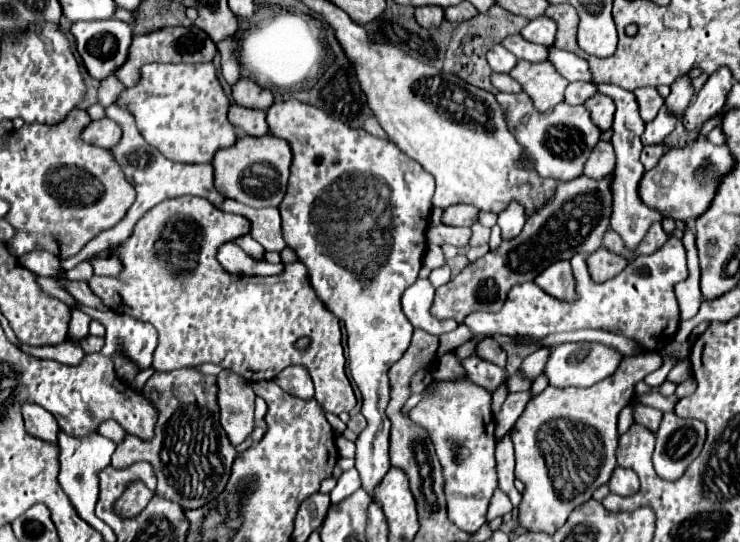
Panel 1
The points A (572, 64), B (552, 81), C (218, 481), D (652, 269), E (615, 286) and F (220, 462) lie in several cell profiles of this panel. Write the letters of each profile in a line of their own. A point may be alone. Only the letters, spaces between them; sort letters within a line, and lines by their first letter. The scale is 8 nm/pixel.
A
B
C F
D E

